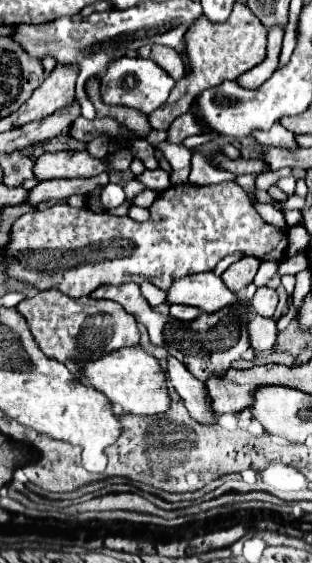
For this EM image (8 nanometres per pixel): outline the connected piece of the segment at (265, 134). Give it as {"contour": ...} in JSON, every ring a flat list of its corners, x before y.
{"contour":[[275,123,269,131,255,131,255,141,261,145,273,145,273,147,285,147,285,149,295,149,295,137,291,131,287,131,281,123]]}

